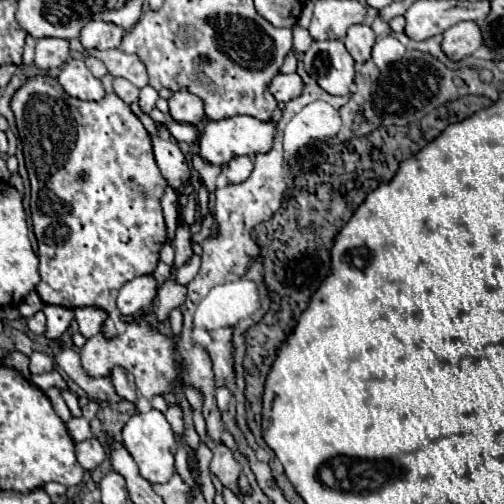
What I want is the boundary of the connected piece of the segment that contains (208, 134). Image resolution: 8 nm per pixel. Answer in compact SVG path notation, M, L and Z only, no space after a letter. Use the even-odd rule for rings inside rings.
M236 115L220 121L208 121L202 135L200 135L200 155L212 165L226 165L232 157L238 155L258 155L268 153L272 149L276 135L276 123L274 121L260 121L248 115Z

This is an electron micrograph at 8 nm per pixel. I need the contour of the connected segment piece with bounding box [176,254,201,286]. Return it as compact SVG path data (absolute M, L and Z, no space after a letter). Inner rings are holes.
M194 254L186 265L183 265L178 269L176 275L177 283L186 286L197 275L200 265L200 257L197 257L197 255Z

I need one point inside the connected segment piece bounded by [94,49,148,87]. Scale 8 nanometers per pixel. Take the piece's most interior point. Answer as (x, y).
(119, 64)

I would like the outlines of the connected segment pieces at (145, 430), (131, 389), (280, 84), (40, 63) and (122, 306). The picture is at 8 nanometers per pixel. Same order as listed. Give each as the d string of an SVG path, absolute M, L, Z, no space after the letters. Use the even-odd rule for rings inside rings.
M150 409L146 413L134 413L130 421L122 429L122 441L128 453L138 463L140 475L152 483L168 483L174 473L174 455L176 455L176 437L166 421L166 417L158 409Z
M114 369L112 375L110 375L110 379L112 379L114 387L116 387L116 393L118 393L122 399L136 403L136 399L138 399L138 397L136 397L136 383L134 383L134 377L132 377L128 371L124 371L124 369Z
M278 73L270 83L270 93L276 97L276 101L282 101L282 103L298 97L302 89L304 89L304 83L298 73L290 73L290 75Z
M42 37L36 39L36 67L42 71L54 71L62 63L66 63L70 53L66 39L54 39L54 37Z
M152 275L136 277L136 281L128 281L124 289L118 293L118 311L124 317L134 317L148 311L152 299L156 297L156 281Z

